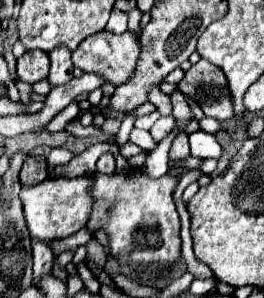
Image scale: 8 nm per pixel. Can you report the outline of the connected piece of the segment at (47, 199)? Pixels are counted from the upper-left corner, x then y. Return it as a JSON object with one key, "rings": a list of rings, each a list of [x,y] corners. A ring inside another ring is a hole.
{"rings":[[[89,175],[75,177],[75,179],[45,179],[39,185],[33,187],[23,187],[21,189],[21,201],[23,201],[23,211],[25,211],[25,221],[31,233],[31,239],[35,241],[53,241],[53,239],[63,239],[73,233],[77,233],[81,227],[87,225],[89,213],[93,207],[93,197],[89,193],[91,179]]]}

